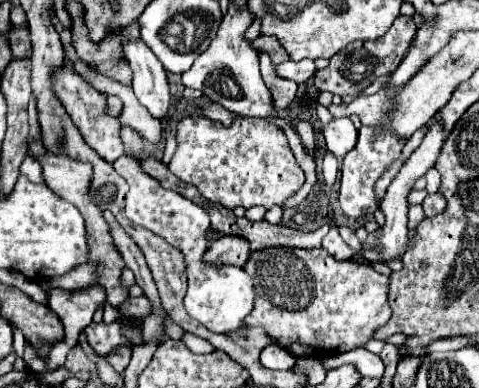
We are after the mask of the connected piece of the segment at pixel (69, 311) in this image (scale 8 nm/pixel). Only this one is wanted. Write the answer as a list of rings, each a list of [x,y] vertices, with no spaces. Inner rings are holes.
[[[92,284],[82,290],[62,290],[62,288],[48,288],[48,306],[64,324],[66,338],[58,342],[50,350],[50,358],[46,362],[48,370],[54,370],[64,364],[66,354],[70,348],[78,344],[78,334],[92,322],[94,312],[106,304],[106,290],[100,284]]]

